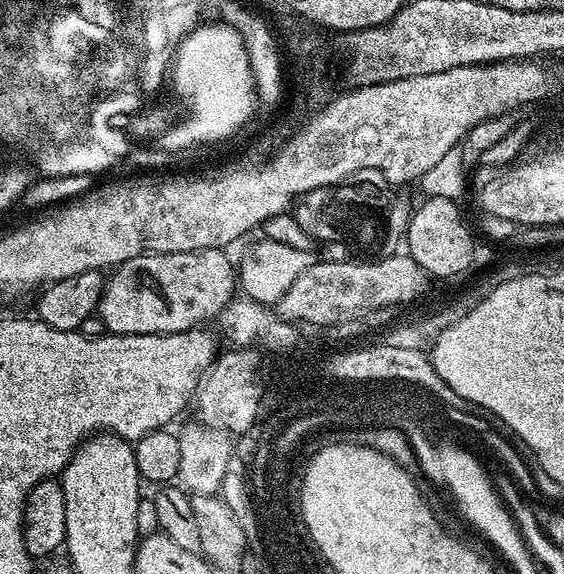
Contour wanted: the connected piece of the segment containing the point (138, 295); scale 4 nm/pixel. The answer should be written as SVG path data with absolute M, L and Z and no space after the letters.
M211 247L201 251L149 253L119 264L107 276L104 292L100 295L98 317L104 322L105 332L113 335L165 335L191 331L205 324L202 322L206 319L215 320L238 291L237 268L224 254L221 248Z

